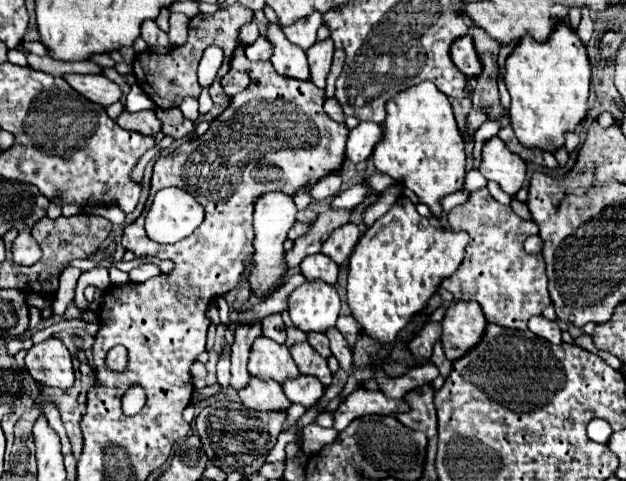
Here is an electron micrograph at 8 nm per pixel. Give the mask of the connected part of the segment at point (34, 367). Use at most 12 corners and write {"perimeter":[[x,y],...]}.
{"perimeter":[[57,337],[33,345],[25,367],[43,385],[75,381],[71,353]]}

